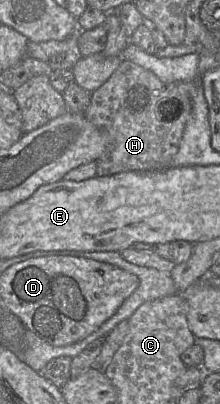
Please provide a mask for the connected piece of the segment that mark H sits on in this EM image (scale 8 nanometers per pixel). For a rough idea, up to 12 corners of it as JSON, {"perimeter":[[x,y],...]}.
{"perimeter":[[122,59],[85,117],[96,176],[171,167],[194,81]]}

